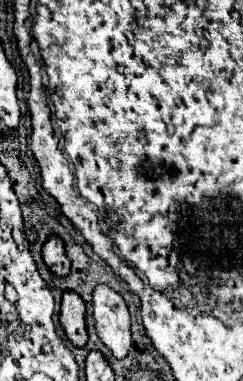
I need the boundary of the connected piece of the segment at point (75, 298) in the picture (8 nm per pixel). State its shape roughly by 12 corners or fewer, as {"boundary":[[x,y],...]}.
{"boundary":[[64,292],[60,324],[78,348],[88,342],[84,300]]}

